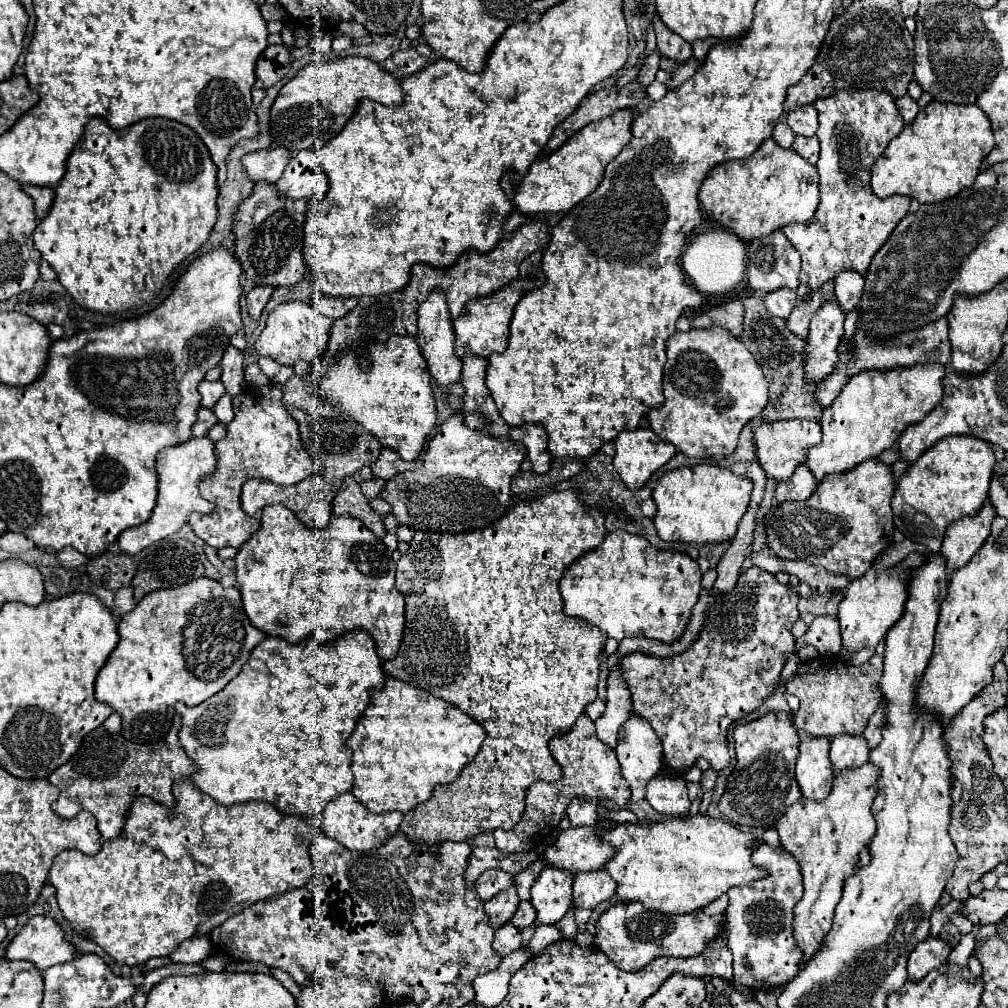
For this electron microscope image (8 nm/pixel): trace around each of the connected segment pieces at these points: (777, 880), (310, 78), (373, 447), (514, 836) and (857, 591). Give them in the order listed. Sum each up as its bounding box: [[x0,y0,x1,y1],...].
[[726,839,804,991],[270,57,404,151],[240,375,382,529],[494,713,630,853],[838,569,908,653]]

